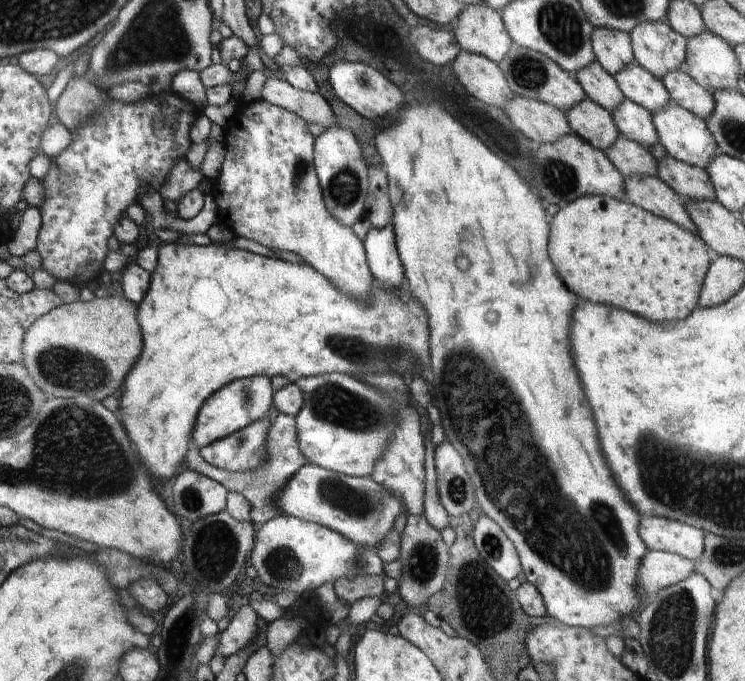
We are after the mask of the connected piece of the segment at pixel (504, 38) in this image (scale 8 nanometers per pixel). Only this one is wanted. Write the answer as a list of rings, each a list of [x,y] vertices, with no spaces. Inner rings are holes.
[[[484,2],[480,6],[471,5],[467,7],[453,25],[453,31],[456,32],[460,41],[460,48],[463,48],[466,52],[489,57],[496,63],[499,63],[508,54],[514,42],[507,31],[507,25],[502,20],[501,11],[490,8]]]

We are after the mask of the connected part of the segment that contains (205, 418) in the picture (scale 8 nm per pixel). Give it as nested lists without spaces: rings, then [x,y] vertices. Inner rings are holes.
[[[268,377],[236,379],[234,382],[228,383],[226,387],[222,387],[212,394],[203,404],[195,422],[192,442],[201,449],[215,443],[216,440],[222,440],[225,436],[242,430],[260,418],[265,418],[268,410],[272,408],[272,398],[275,398],[275,394]]]

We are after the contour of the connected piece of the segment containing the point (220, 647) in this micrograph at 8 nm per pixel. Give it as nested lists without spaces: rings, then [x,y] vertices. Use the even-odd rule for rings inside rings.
[[[249,603],[244,604],[230,620],[228,627],[219,634],[215,655],[222,657],[226,662],[230,656],[235,655],[245,646],[253,645],[258,628],[258,616]]]

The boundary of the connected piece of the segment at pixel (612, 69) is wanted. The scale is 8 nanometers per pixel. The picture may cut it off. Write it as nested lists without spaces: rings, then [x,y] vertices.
[[[595,28],[592,44],[596,61],[613,77],[622,66],[628,66],[628,62],[635,62],[630,35],[622,30]]]

